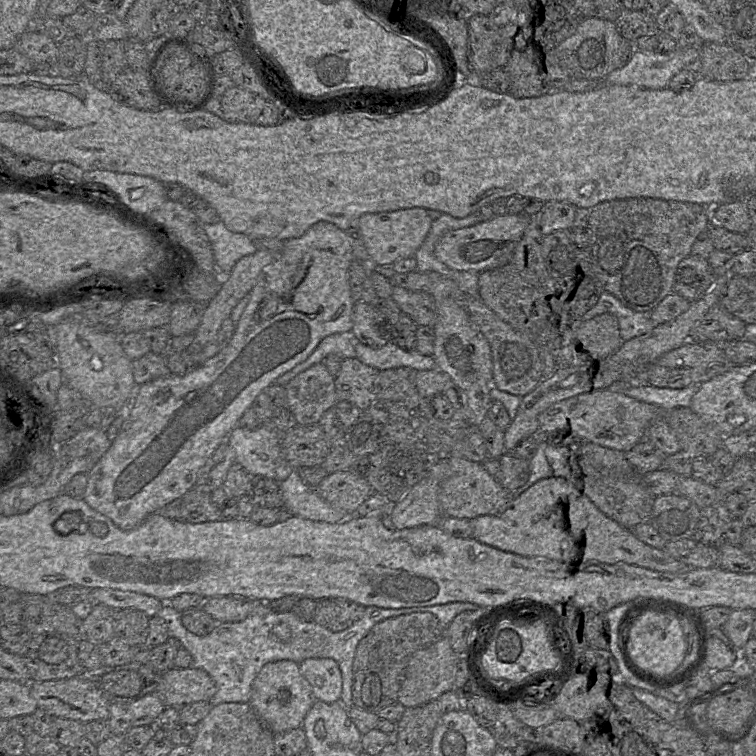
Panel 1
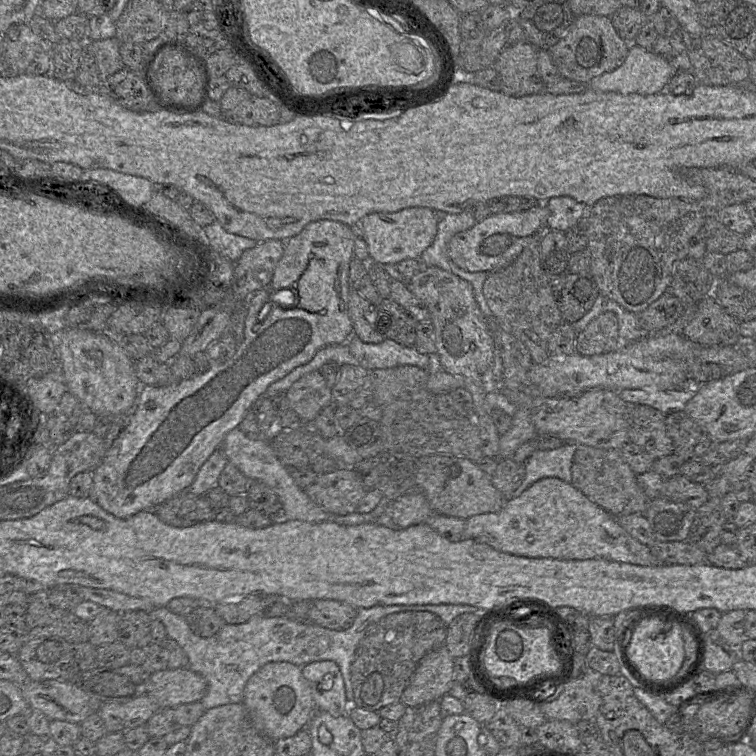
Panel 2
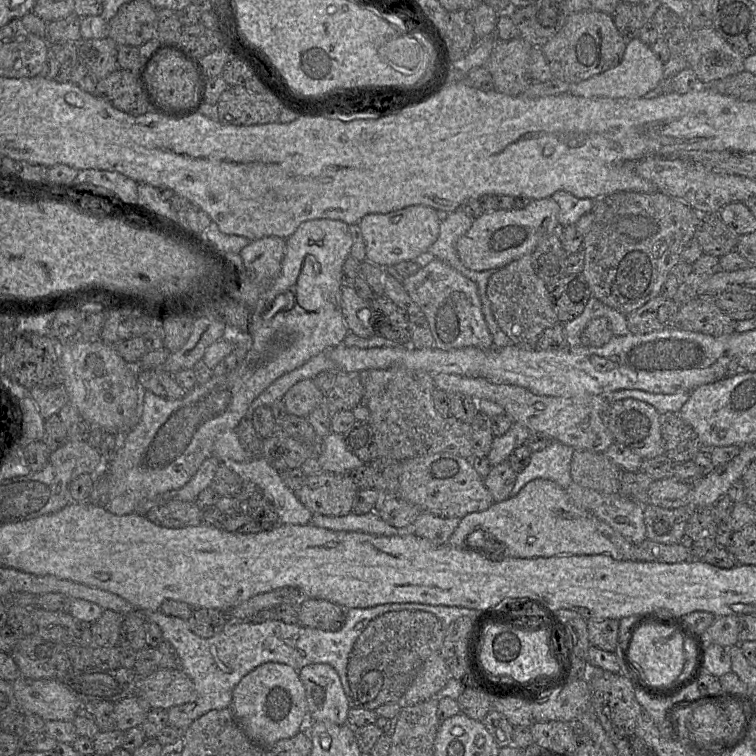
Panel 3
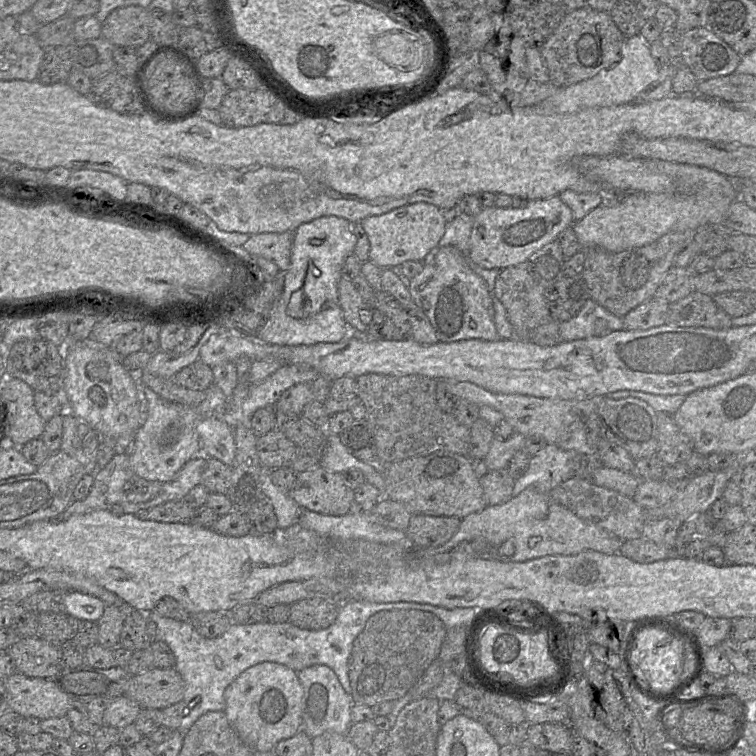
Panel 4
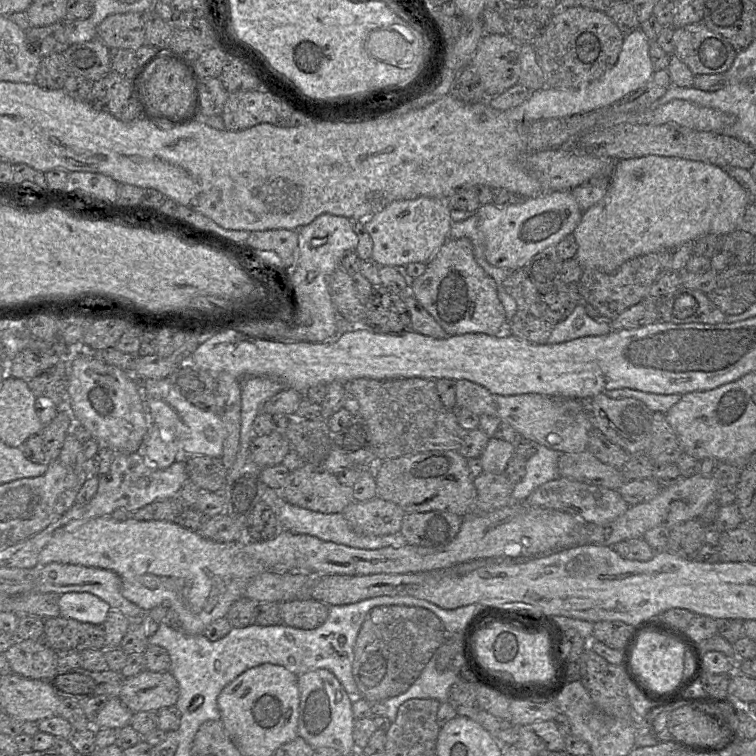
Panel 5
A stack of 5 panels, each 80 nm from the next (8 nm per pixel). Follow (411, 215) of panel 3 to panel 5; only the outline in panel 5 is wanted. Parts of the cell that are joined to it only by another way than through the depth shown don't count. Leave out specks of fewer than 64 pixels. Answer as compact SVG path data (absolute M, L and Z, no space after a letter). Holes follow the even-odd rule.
M420 196L394 200L364 220L373 241L371 260L378 266L407 266L412 262L429 262L448 240L452 225L451 208L445 199Z

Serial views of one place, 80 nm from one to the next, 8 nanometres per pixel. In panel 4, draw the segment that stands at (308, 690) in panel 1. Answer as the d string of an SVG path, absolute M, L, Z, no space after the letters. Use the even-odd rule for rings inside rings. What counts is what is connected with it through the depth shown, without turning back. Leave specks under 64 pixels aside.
M261 662L242 672L225 690L225 714L239 738L254 752L274 751L276 744L303 730L303 687L298 672L276 662Z

